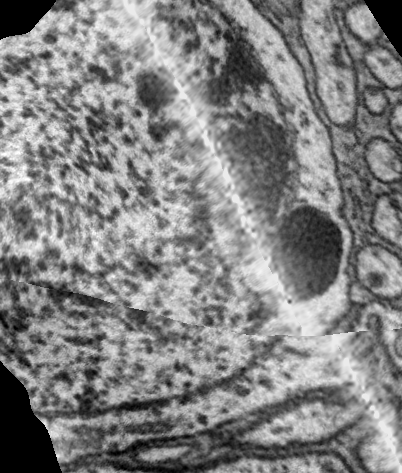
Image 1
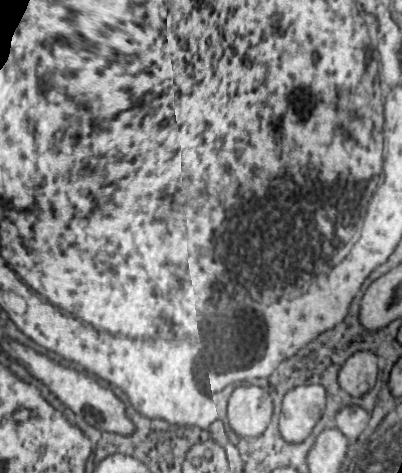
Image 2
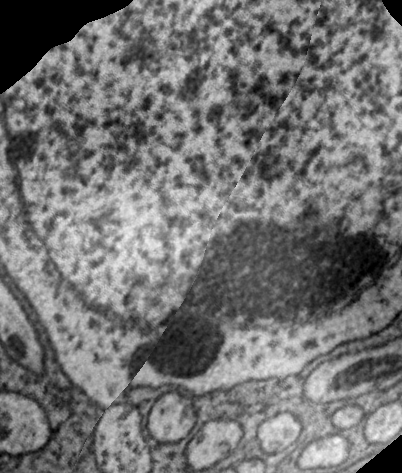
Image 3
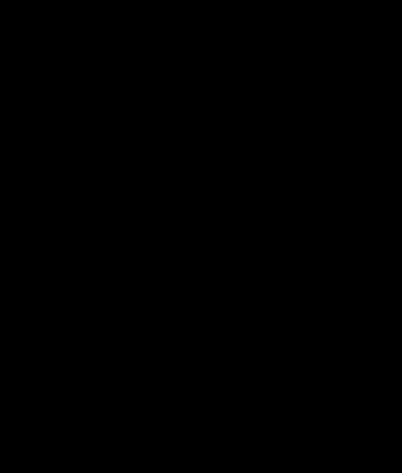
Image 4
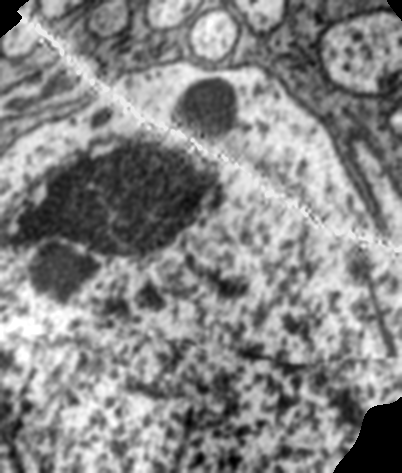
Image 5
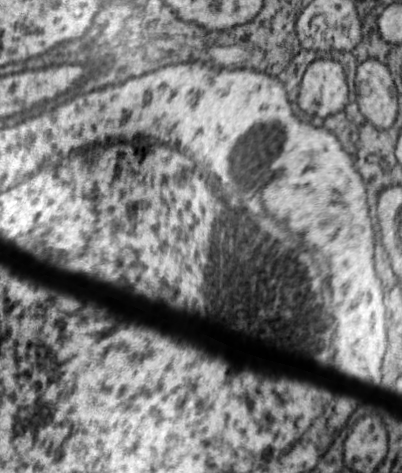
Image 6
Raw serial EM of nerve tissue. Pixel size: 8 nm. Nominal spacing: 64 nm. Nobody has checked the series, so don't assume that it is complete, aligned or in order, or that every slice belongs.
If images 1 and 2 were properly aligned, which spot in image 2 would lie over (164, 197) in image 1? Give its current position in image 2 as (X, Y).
(229, 161)

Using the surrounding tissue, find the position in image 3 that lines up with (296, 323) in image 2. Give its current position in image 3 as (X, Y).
(253, 355)

